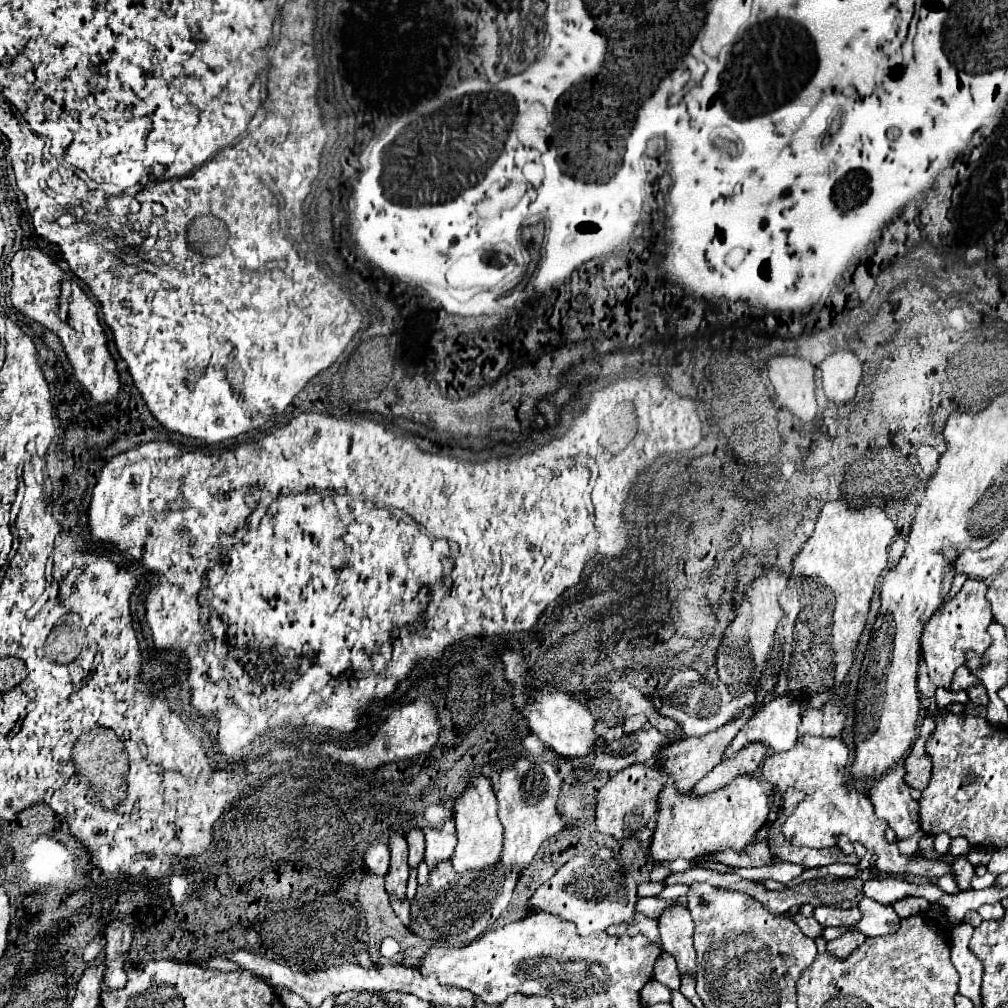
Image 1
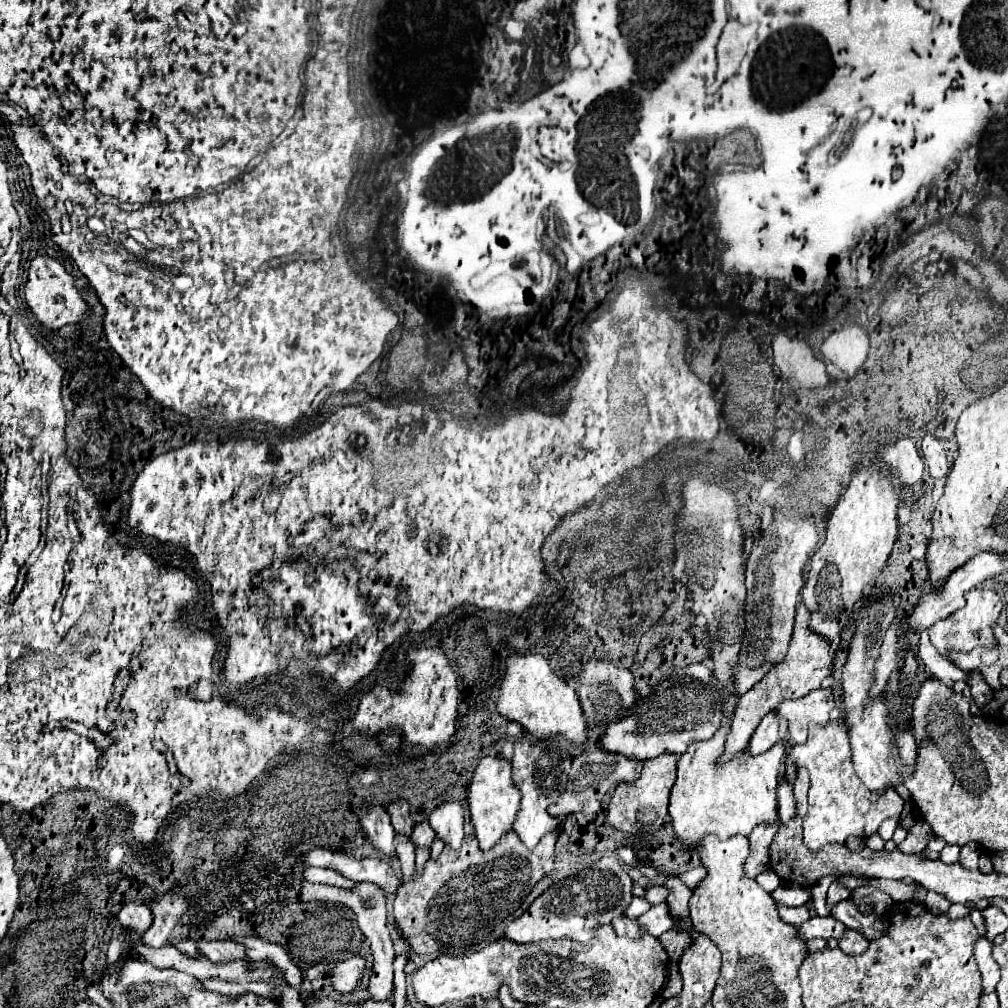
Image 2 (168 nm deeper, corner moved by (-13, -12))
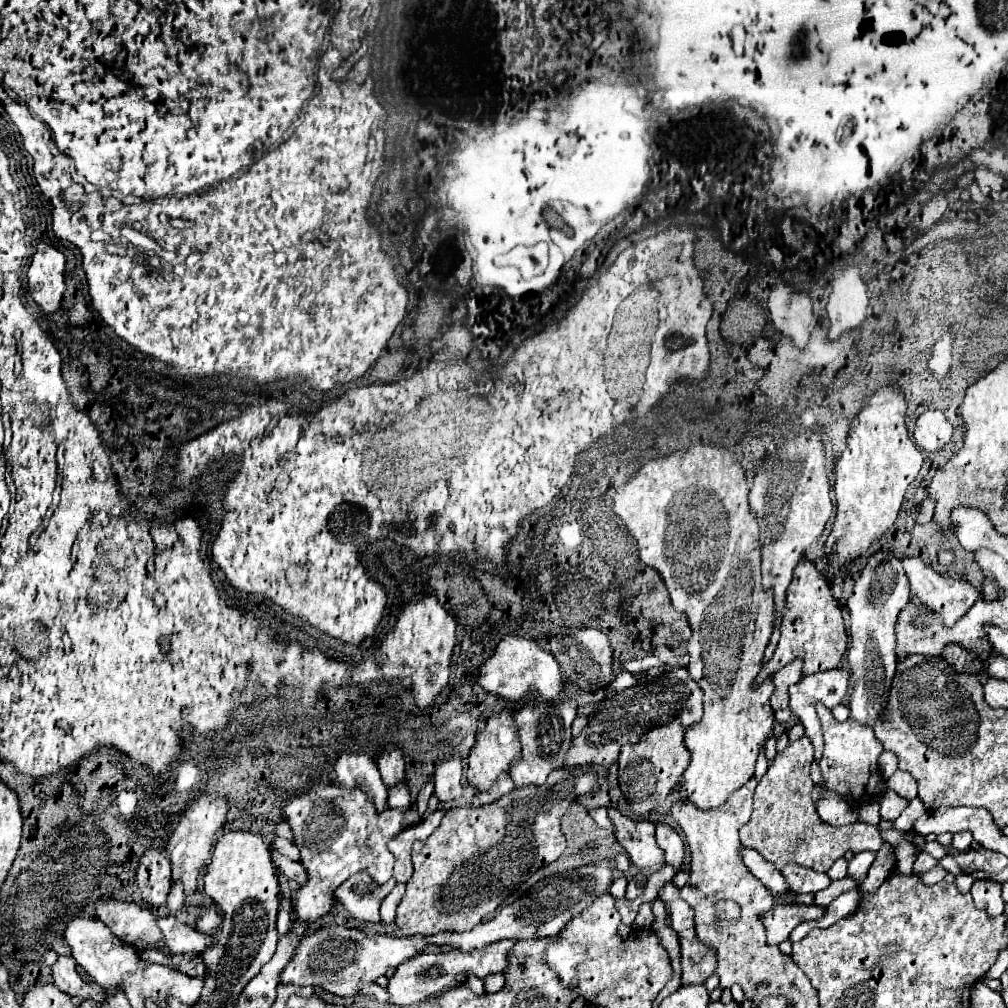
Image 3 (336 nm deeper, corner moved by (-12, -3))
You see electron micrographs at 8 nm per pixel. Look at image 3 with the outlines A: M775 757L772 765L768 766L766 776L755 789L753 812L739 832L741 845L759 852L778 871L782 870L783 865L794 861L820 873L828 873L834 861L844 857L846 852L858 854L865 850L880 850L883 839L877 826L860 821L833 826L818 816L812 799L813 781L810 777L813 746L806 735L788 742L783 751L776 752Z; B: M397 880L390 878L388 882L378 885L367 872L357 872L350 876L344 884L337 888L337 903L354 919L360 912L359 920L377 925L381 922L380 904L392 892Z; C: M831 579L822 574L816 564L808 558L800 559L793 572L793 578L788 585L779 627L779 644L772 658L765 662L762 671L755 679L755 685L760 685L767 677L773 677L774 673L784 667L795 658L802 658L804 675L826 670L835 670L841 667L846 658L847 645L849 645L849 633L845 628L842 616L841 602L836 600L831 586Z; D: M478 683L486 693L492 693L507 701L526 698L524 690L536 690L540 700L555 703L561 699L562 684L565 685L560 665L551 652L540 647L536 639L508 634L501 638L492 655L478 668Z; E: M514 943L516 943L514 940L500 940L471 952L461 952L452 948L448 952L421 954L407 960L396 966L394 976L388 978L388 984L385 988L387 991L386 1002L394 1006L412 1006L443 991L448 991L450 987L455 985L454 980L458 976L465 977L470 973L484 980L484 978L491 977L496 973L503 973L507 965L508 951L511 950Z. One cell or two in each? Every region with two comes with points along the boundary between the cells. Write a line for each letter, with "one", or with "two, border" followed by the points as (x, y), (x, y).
A: one
B: one
C: one
D: one
E: one

